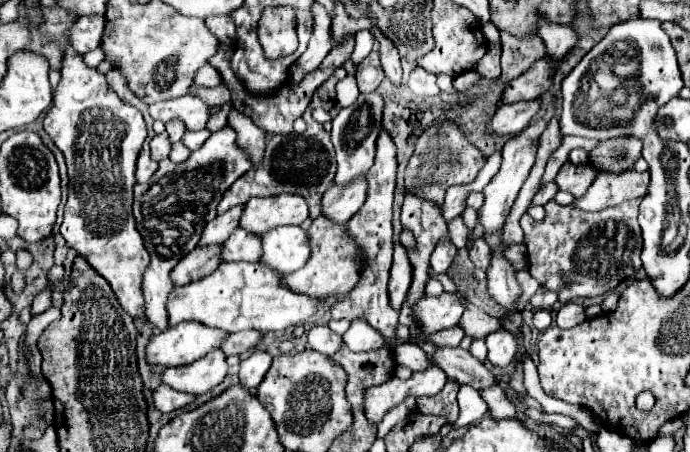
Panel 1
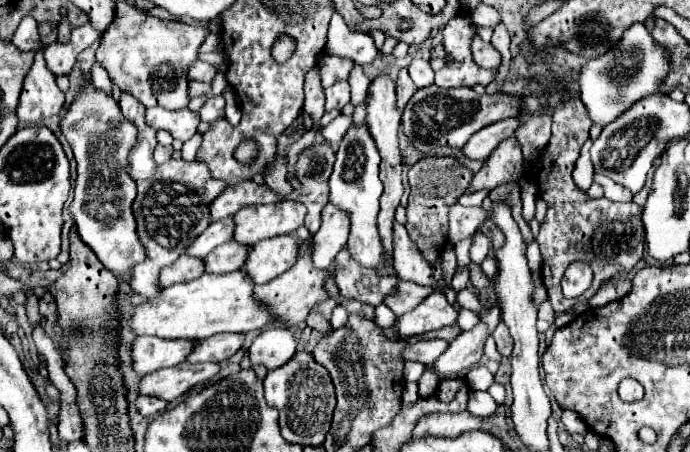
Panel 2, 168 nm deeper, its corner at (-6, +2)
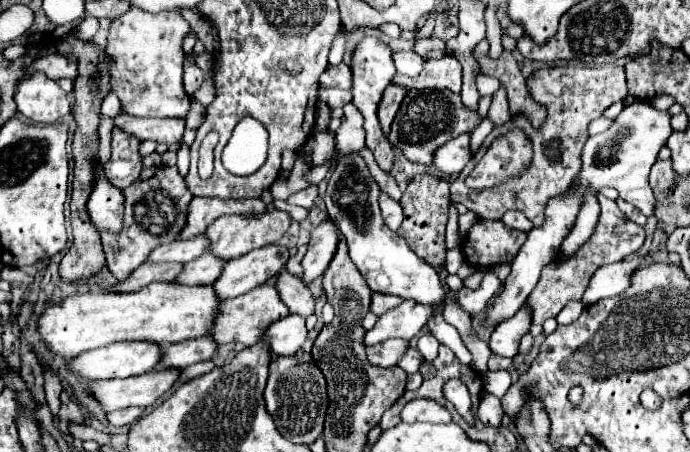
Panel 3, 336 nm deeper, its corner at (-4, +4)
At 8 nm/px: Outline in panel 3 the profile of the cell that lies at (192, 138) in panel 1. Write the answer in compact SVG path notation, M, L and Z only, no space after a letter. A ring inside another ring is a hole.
M182 142L180 148L178 148L178 164L176 166L178 166L182 176L188 174L188 168L190 168L190 146L186 142Z

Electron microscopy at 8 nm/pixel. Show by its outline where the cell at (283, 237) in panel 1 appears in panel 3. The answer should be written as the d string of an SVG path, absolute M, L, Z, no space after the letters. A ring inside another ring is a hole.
M262 246L260 250L252 250L242 258L234 258L224 264L222 276L214 282L222 300L242 296L266 280L278 276L278 272L288 262L286 246Z

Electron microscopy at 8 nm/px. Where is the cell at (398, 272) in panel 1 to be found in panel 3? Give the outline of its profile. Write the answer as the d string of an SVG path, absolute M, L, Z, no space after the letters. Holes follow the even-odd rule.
M380 194L380 210L382 210L382 218L384 218L384 224L390 228L390 230L398 230L404 216L402 216L402 208L398 202L394 202L388 194Z

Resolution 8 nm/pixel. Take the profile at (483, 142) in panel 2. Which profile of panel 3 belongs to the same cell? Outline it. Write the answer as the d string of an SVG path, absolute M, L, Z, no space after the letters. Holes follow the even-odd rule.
M460 134L454 140L446 142L444 146L440 146L434 152L434 166L440 172L460 172L472 158L472 150L470 150L470 134Z

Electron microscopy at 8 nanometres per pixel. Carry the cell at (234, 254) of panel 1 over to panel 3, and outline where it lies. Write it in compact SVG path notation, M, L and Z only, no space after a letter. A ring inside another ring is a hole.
M206 250L200 258L184 264L184 270L176 278L176 282L182 282L182 284L214 284L218 274L222 274L224 264L226 262L222 262L222 258L214 258L214 254L210 254Z

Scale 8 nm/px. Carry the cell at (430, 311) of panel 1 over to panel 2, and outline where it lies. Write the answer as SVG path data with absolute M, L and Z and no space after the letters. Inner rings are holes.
M432 292L416 308L402 314L394 322L394 330L400 340L406 340L410 336L418 336L430 330L450 326L456 322L456 318L458 318L458 312L452 312L452 306L448 304L446 296L440 292Z

